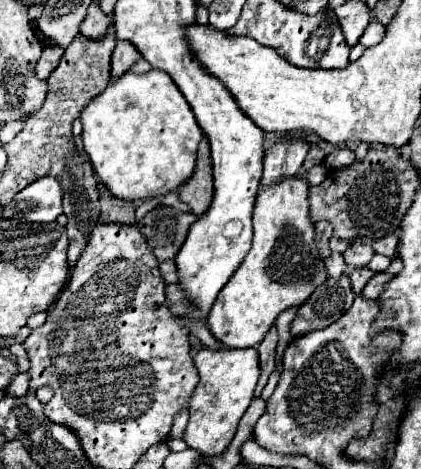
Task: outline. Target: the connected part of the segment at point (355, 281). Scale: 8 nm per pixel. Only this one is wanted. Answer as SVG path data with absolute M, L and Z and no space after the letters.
M354 268L352 270L352 274L350 274L350 280L352 280L352 290L358 294L358 292L362 292L362 288L366 286L366 282L370 280L374 276L374 272L370 270L370 268Z

